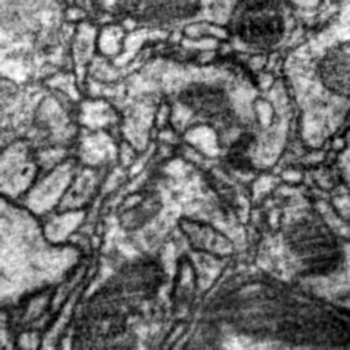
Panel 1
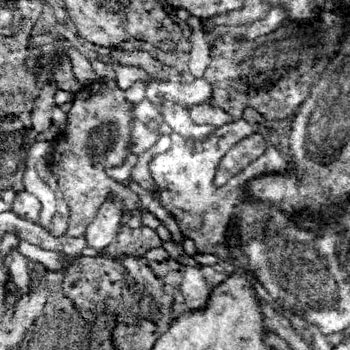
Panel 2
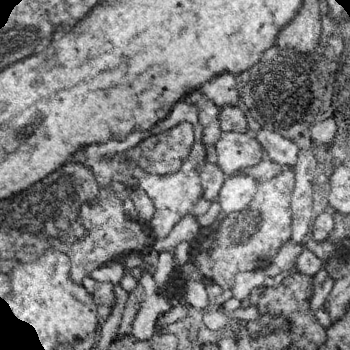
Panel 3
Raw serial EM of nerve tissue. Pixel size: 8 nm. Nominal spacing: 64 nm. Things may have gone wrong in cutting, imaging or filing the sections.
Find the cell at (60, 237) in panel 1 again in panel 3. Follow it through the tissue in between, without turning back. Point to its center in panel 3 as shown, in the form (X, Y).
(221, 90)

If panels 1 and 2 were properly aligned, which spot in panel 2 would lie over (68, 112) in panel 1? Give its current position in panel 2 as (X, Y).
(88, 264)

